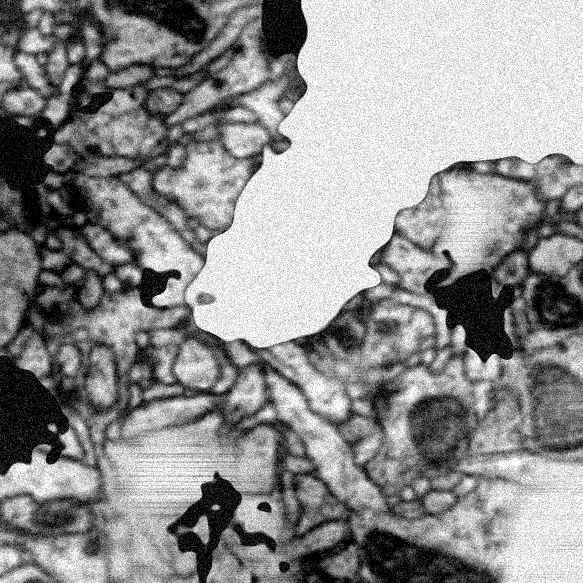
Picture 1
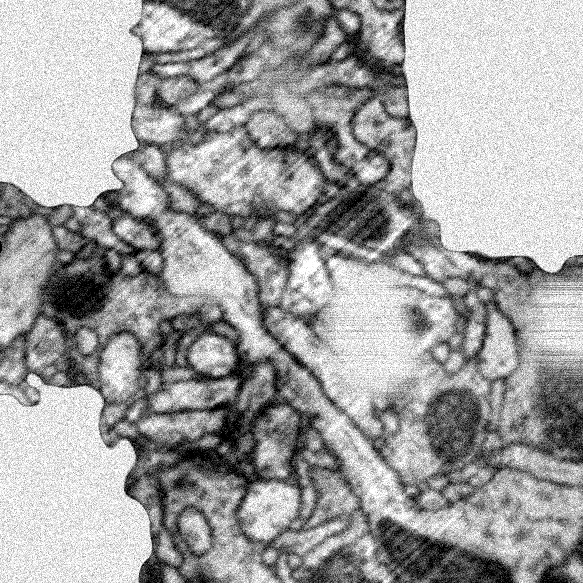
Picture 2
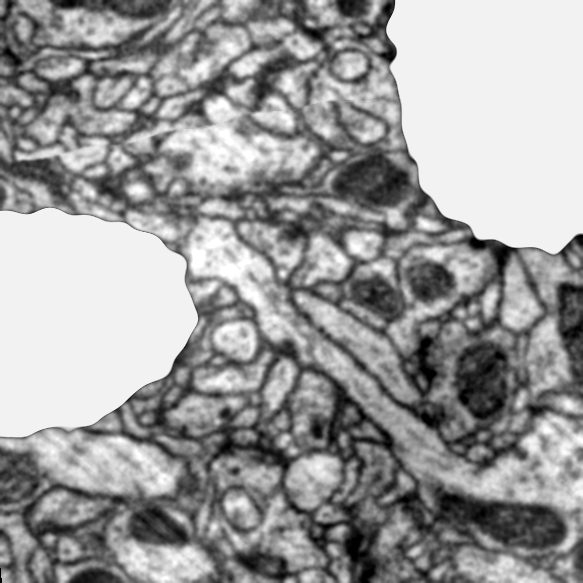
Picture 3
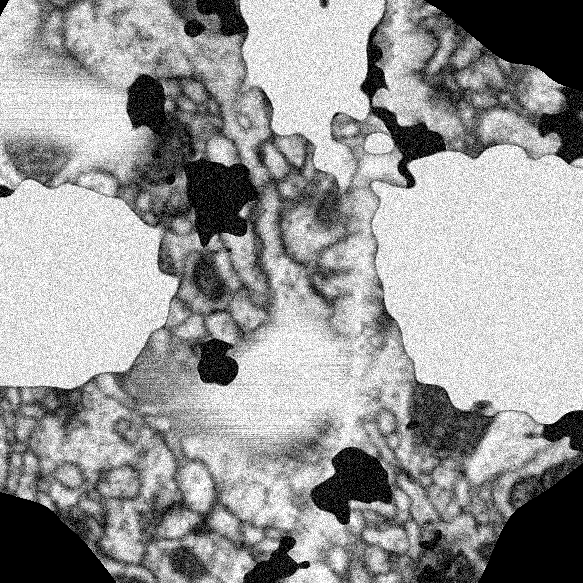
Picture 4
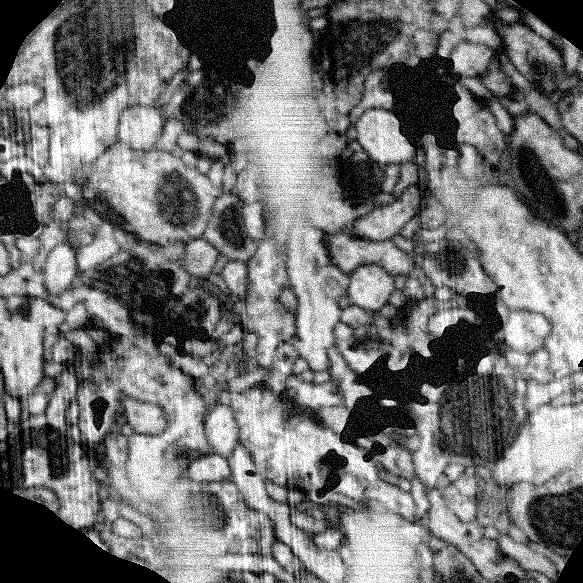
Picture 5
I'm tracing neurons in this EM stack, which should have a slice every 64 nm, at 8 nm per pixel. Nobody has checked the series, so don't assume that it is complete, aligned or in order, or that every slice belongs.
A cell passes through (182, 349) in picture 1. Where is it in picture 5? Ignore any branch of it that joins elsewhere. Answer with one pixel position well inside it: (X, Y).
(371, 286)

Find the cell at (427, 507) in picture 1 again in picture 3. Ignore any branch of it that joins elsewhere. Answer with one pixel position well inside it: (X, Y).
(500, 443)

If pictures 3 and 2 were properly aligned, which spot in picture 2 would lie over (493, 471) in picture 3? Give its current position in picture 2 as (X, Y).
(452, 520)

